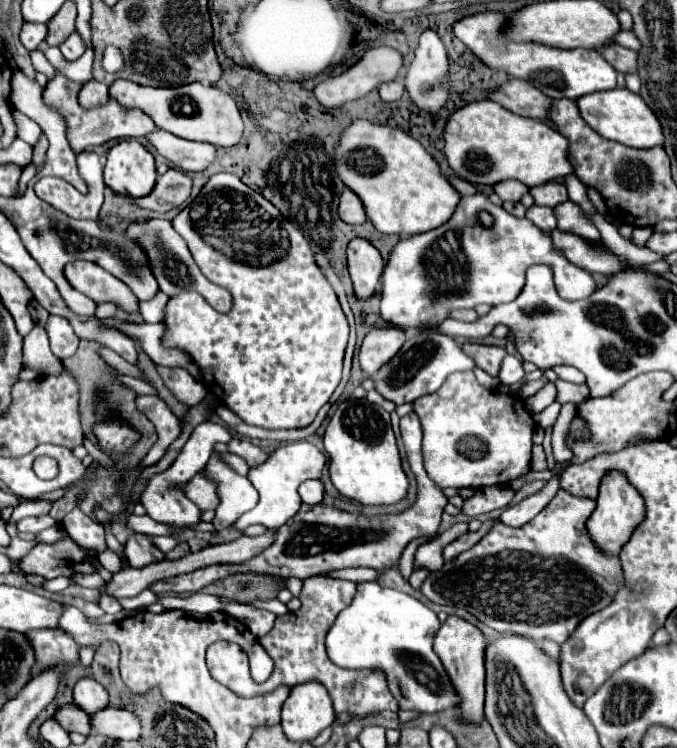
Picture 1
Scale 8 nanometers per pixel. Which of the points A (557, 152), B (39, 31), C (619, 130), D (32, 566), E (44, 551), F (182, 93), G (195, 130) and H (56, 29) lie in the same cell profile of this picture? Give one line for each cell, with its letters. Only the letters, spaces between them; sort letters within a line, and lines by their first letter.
A
B
C
D E
F G
H

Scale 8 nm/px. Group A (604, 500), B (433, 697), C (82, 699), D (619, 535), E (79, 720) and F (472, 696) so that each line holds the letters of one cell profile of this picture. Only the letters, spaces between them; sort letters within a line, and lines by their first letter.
A D
B
C
E
F

